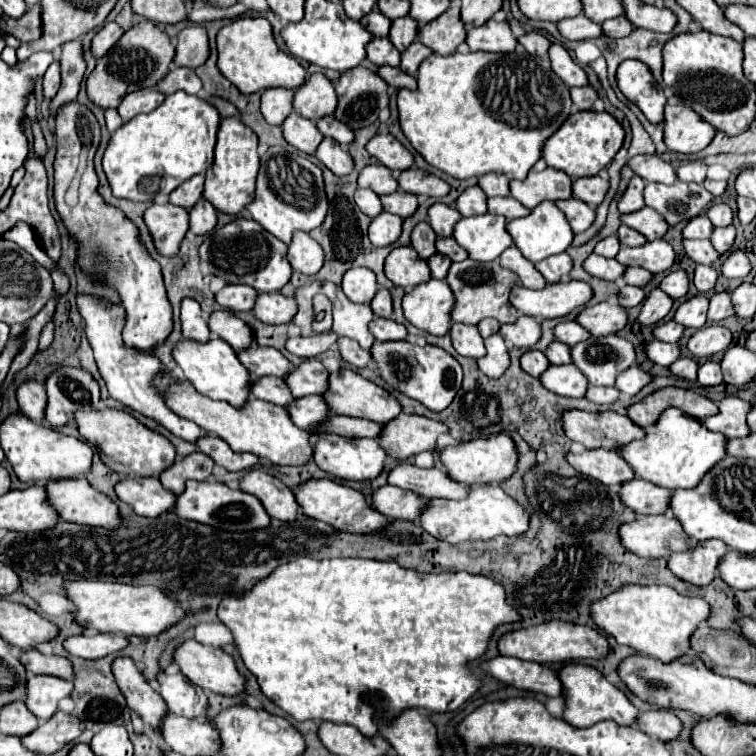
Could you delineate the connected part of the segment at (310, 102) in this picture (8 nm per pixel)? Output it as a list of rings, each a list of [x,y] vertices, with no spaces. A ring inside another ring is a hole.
[[[313,74],[297,92],[293,100],[295,112],[309,120],[319,120],[329,116],[337,108],[337,94],[329,78],[323,74]]]

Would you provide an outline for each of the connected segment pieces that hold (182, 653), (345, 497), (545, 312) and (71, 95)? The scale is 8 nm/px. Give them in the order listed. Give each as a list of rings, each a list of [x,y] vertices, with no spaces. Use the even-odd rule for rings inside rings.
[[[187,640],[177,648],[175,662],[193,684],[209,692],[223,696],[239,696],[245,692],[245,676],[239,674],[235,658],[221,648]]]
[[[309,480],[305,484],[299,486],[299,490],[295,492],[297,502],[301,506],[301,510],[313,518],[313,520],[321,520],[325,524],[331,524],[335,530],[339,532],[349,532],[349,534],[375,534],[385,530],[393,520],[387,518],[385,514],[377,512],[369,500],[365,498],[363,492],[353,490],[349,486],[337,484],[333,480]]]
[[[579,280],[547,284],[545,290],[529,290],[517,284],[511,292],[511,304],[519,310],[519,314],[539,316],[541,320],[563,318],[575,308],[587,304],[591,298],[593,288]]]
[[[69,40],[61,46],[61,88],[57,96],[51,100],[51,114],[55,116],[59,104],[67,104],[69,100],[77,98],[83,74],[85,74],[85,58],[83,58],[83,42],[81,40]]]

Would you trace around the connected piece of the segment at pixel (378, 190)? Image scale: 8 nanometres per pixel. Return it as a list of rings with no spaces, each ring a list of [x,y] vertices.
[[[371,164],[369,168],[363,168],[361,174],[359,174],[359,186],[361,188],[369,188],[369,190],[373,190],[379,196],[393,194],[393,192],[399,190],[397,178],[383,164]]]

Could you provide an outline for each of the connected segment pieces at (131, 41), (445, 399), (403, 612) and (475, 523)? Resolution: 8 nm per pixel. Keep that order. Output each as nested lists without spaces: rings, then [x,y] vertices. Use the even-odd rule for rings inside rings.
[[[139,22],[131,30],[127,30],[119,42],[99,58],[95,70],[87,78],[87,94],[93,104],[99,108],[117,108],[123,96],[131,90],[155,88],[157,82],[169,72],[169,64],[173,62],[175,48],[169,36],[155,22]]]
[[[375,342],[371,354],[377,362],[383,380],[391,388],[407,394],[413,400],[419,400],[423,406],[427,406],[433,412],[445,410],[455,398],[457,390],[461,388],[461,378],[463,378],[461,364],[443,348],[429,346],[429,344],[415,346],[411,342],[389,342],[389,344]]]
[[[297,558],[293,562],[281,564],[275,572],[271,572],[271,576],[261,580],[261,584],[253,588],[253,592],[243,594],[243,598],[223,600],[219,604],[219,620],[233,632],[237,650],[245,666],[257,676],[257,682],[263,694],[271,702],[275,702],[279,708],[283,708],[299,722],[327,720],[333,724],[351,724],[367,738],[373,738],[379,734],[379,724],[375,724],[375,718],[379,718],[381,722],[391,722],[409,708],[425,708],[431,712],[453,712],[463,702],[467,702],[483,686],[481,678],[475,676],[467,664],[473,660],[479,660],[487,652],[489,640],[497,626],[519,622],[521,614],[507,604],[505,588],[487,576],[467,574],[467,572],[421,574],[417,570],[401,568],[397,562],[373,562],[363,558],[329,558],[329,560]]]
[[[499,486],[477,488],[469,492],[469,500],[429,500],[429,512],[421,516],[423,528],[437,540],[459,544],[467,540],[493,540],[495,536],[523,536],[529,530],[529,512],[505,494]]]

